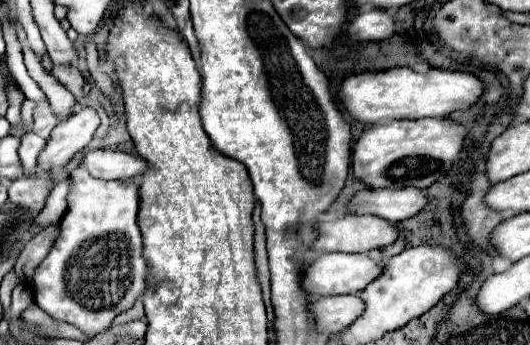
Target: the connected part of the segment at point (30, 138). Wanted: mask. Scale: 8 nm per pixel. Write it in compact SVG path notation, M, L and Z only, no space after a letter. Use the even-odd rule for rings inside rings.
M27 133L27 135L21 137L19 155L21 155L21 159L23 159L23 167L25 167L25 169L33 169L33 167L37 165L37 157L39 157L43 145L45 145L45 139L41 139L41 137L35 135L35 133ZM33 159L35 159L35 163L31 165L29 161L33 161Z

